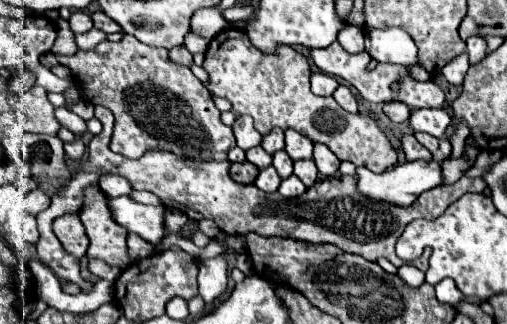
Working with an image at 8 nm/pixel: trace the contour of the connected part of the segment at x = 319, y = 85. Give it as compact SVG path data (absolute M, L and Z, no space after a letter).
M315 72L311 76L311 92L317 94L317 96L331 96L335 90L337 90L337 80L329 74L323 74L323 72Z

